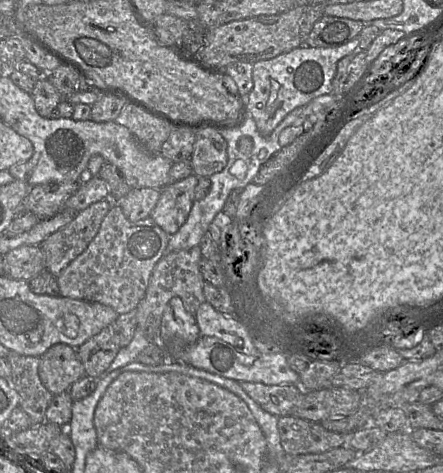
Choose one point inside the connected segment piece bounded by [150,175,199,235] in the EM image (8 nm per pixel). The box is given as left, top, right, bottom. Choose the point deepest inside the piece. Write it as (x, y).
(175, 202)

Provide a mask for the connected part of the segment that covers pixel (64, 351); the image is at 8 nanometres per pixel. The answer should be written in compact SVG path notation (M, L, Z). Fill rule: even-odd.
M55 344L40 358L41 382L53 395L69 391L71 385L85 375L77 349L68 344Z

